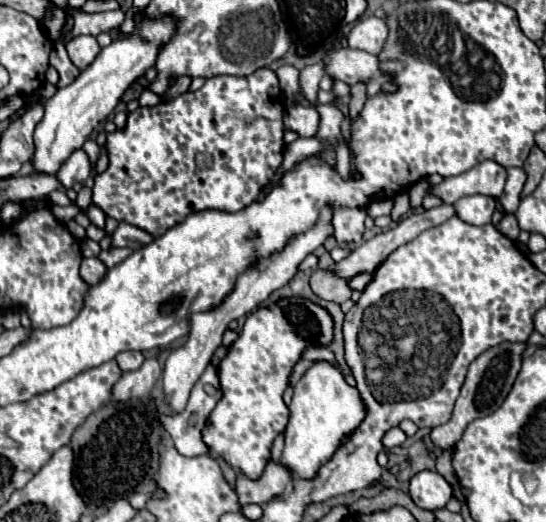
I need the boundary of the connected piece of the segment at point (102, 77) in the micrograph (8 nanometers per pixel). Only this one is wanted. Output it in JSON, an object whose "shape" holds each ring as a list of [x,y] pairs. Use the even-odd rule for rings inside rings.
{"shape":[[[163,18],[157,22],[141,20],[131,36],[125,36],[123,40],[113,40],[107,48],[101,50],[101,54],[95,58],[95,62],[79,74],[79,78],[59,88],[53,98],[45,102],[45,116],[35,128],[33,142],[33,172],[35,174],[51,174],[55,176],[61,168],[61,164],[79,148],[83,148],[85,140],[93,134],[93,130],[113,112],[123,92],[139,78],[147,68],[155,64],[159,48],[173,36],[175,26],[171,18]]]}

